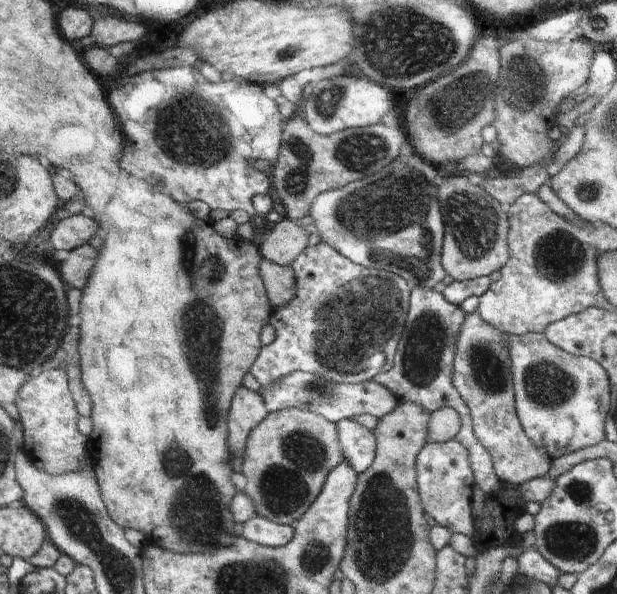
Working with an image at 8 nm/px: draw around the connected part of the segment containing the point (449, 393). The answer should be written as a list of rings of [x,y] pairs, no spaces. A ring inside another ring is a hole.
[[[418,285],[412,287],[410,310],[406,325],[396,348],[392,369],[375,375],[371,381],[384,385],[400,402],[418,403],[426,411],[433,412],[441,408],[452,408],[462,421],[462,427],[455,439],[470,451],[470,467],[475,477],[475,484],[489,494],[502,488],[502,481],[495,471],[494,460],[490,453],[476,439],[471,423],[471,411],[467,402],[452,385],[453,359],[456,351],[458,334],[463,327],[464,310],[460,305],[448,303],[441,293],[442,288],[424,289]]]

